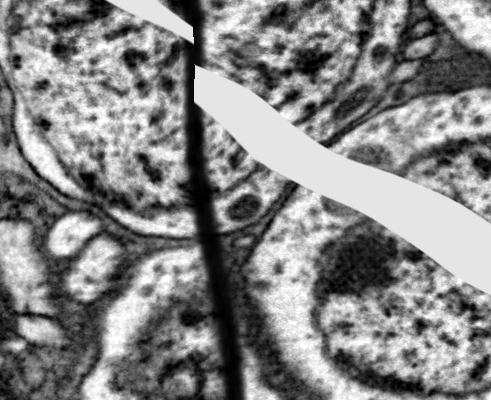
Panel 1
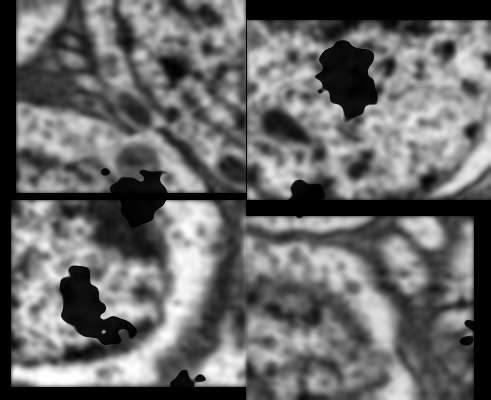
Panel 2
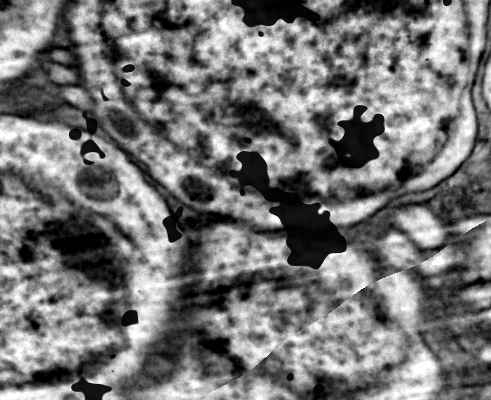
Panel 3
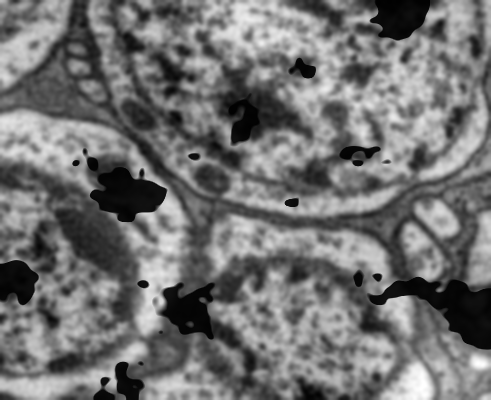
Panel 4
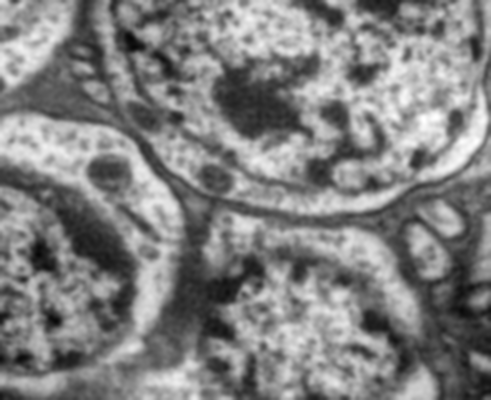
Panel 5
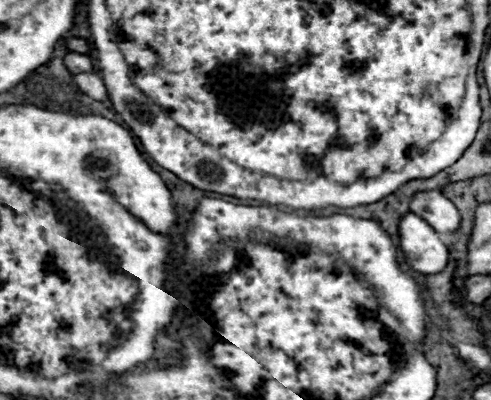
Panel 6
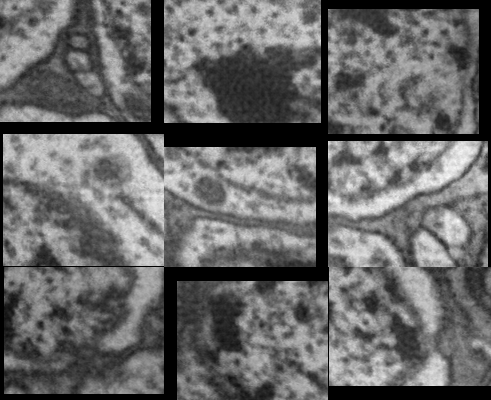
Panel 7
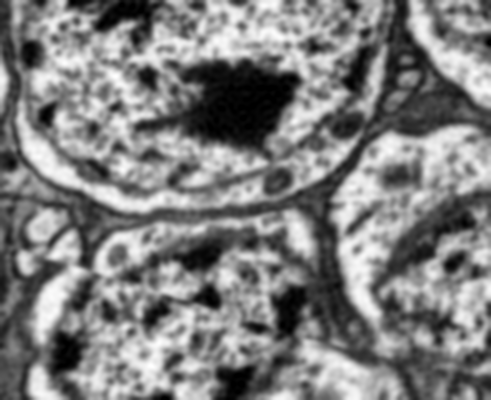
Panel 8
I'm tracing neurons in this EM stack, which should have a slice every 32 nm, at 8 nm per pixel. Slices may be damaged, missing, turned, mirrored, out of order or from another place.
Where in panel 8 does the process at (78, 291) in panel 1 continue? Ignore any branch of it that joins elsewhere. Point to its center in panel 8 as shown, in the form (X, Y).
(66, 252)

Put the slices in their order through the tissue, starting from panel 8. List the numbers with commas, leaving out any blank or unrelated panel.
8, 7, 6, 5, 4, 3, 2, 1

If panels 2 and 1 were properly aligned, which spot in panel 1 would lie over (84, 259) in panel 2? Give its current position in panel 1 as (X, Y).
(400, 298)

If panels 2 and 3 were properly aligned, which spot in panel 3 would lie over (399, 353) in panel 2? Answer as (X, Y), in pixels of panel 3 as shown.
(416, 332)

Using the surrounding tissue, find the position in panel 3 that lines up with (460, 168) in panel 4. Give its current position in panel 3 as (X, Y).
(448, 177)

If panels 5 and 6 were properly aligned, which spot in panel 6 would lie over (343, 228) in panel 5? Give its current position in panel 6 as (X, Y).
(334, 221)

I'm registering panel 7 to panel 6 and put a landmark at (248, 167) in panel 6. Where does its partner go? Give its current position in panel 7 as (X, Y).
(245, 187)

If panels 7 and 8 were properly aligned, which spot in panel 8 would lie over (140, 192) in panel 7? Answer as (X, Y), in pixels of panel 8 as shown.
(364, 197)

